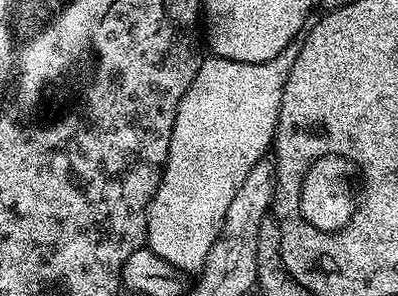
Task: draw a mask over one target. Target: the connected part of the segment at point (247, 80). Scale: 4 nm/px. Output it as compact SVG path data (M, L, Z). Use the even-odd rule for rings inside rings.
M301 40L290 41L280 55L264 63L240 63L207 56L196 71L196 79L192 79L192 87L188 87L180 99L168 159L162 168L162 182L146 213L146 245L178 269L198 271L205 266L212 243L216 243L224 215L228 215L228 206L232 204L240 183L244 183L248 171L252 171L252 167L267 156L274 140L274 129L278 125L284 83L288 79L288 71L292 71L292 63L296 63L296 55L300 55L301 46Z

